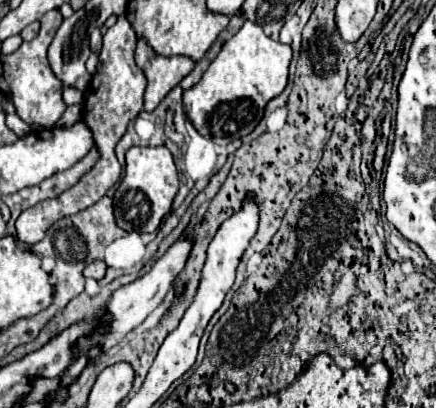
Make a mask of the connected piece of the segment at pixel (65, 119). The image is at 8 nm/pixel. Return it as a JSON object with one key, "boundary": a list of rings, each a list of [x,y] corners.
{"boundary":[[[80,104],[68,106],[66,112],[62,114],[62,118],[58,120],[58,124],[60,124],[60,126],[72,126],[76,120],[80,120],[80,116],[82,116],[82,106],[80,106]]]}

